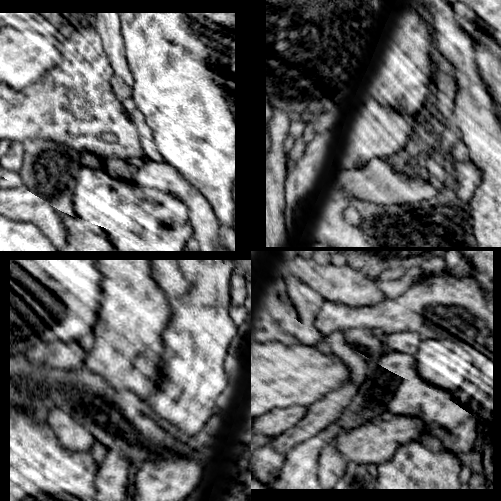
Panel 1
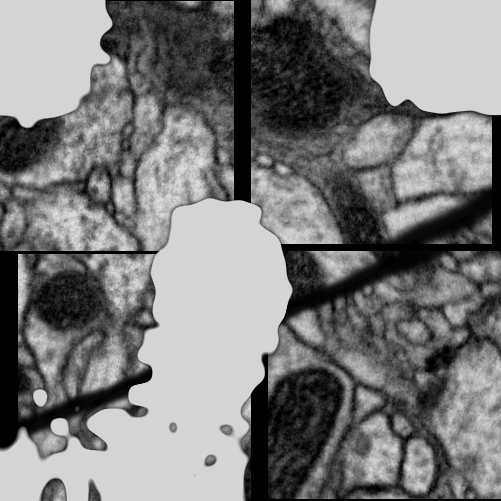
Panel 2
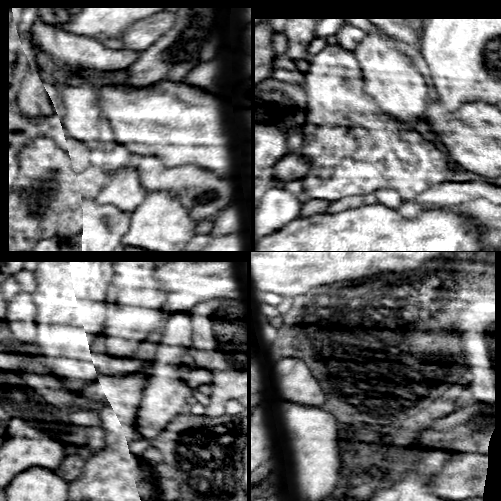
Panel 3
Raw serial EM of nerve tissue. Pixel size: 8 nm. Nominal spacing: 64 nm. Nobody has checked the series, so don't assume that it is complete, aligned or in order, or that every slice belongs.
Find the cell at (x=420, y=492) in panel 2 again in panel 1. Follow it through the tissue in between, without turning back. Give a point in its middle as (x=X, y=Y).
(x=443, y=363)

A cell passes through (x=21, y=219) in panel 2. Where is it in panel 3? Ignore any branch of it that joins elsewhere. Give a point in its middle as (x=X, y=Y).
(x=283, y=66)

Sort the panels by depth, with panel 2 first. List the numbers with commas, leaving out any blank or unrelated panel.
2, 3, 1

